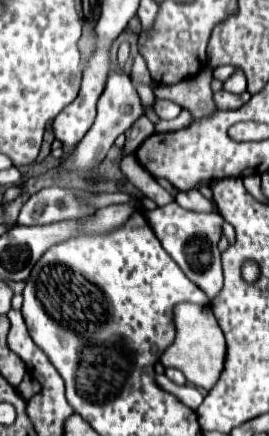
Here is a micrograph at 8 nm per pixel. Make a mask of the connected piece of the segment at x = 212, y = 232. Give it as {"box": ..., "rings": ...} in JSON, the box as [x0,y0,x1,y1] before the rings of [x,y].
{"box":[147,204,223,300],"rings":[[[167,204],[163,208],[155,208],[147,212],[147,220],[167,250],[167,254],[179,264],[179,268],[185,272],[185,276],[195,282],[207,296],[213,300],[221,288],[223,288],[223,272],[221,272],[221,258],[217,242],[221,238],[221,224],[223,218],[217,212],[191,212],[181,208],[179,204]]]}

